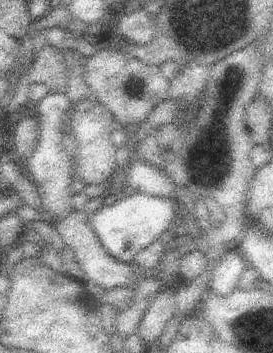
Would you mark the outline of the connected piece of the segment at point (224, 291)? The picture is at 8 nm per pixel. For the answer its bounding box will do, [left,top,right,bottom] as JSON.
[210,247,246,298]

